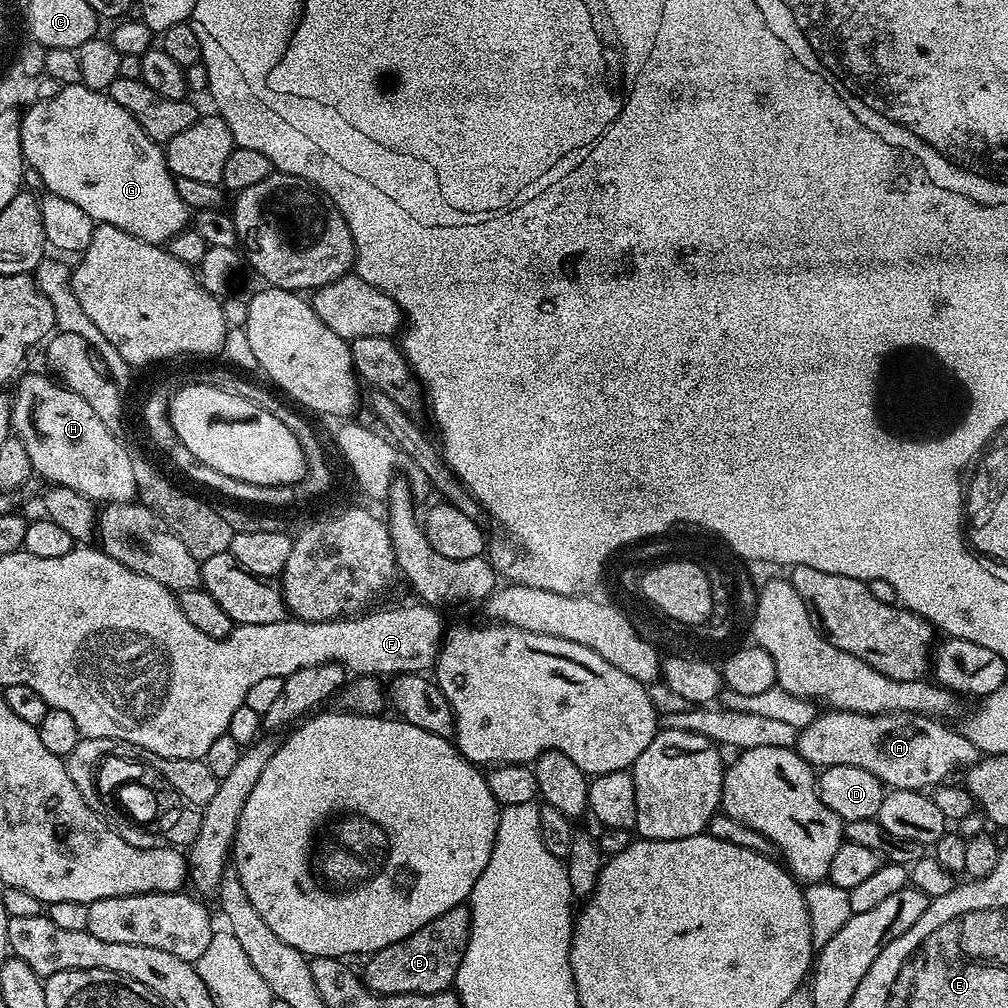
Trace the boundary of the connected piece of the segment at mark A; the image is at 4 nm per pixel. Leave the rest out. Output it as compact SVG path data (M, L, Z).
M824 710L812 723L799 729L794 747L796 753L812 765L813 769L858 766L862 770L870 770L870 774L877 776L889 789L923 792L945 783L951 777L948 776L951 772L959 773L971 768L982 755L974 746L974 742L970 742L970 738L963 736L955 727L947 728L940 723L944 722L919 712L879 712L876 716L867 716L861 712Z

